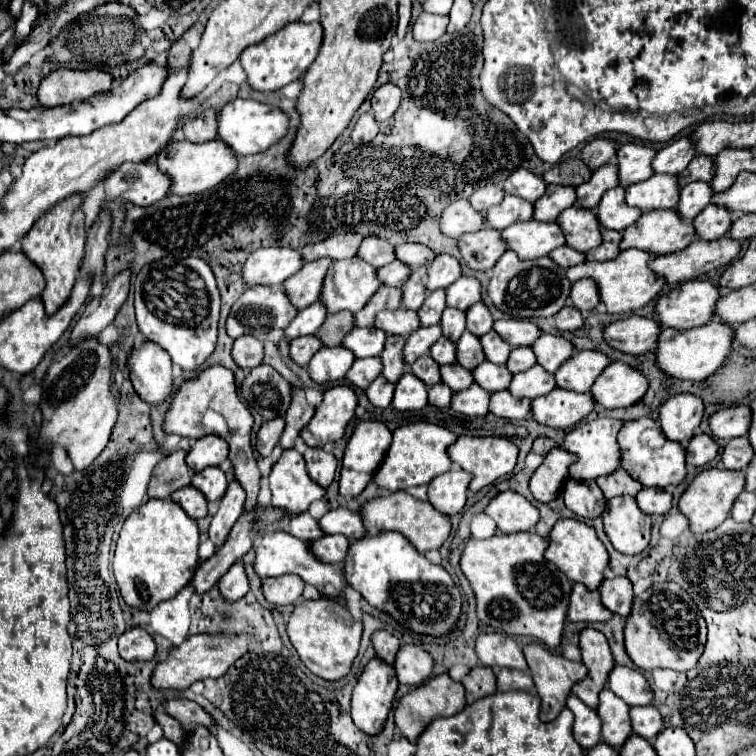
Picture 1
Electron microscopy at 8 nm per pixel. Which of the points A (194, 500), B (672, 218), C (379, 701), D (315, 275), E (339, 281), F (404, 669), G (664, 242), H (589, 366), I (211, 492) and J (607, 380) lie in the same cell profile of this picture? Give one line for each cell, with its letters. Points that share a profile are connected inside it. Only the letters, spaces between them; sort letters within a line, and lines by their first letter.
A
B G
C
D
E
F
H
I
J

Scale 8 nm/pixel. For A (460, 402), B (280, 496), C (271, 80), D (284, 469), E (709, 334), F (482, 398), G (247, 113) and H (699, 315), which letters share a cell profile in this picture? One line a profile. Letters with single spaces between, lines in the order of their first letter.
A F
B D
C
E
G
H

